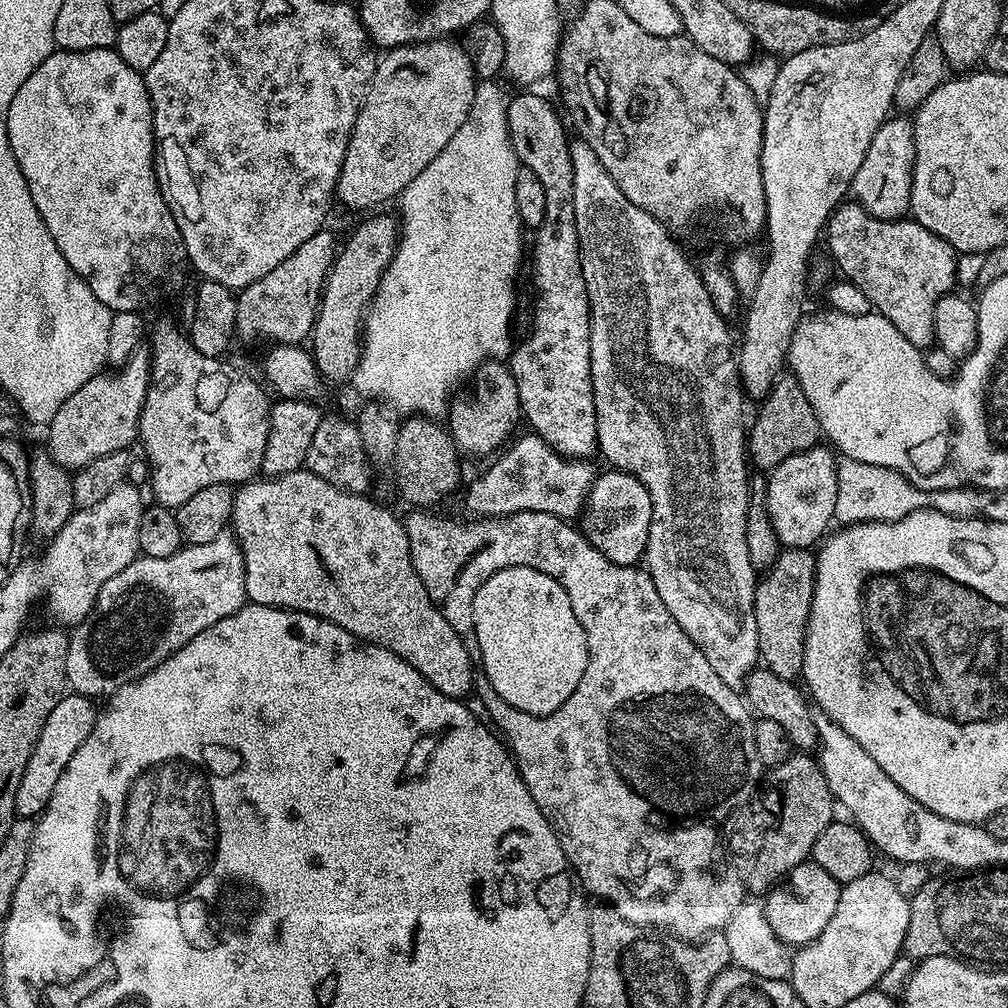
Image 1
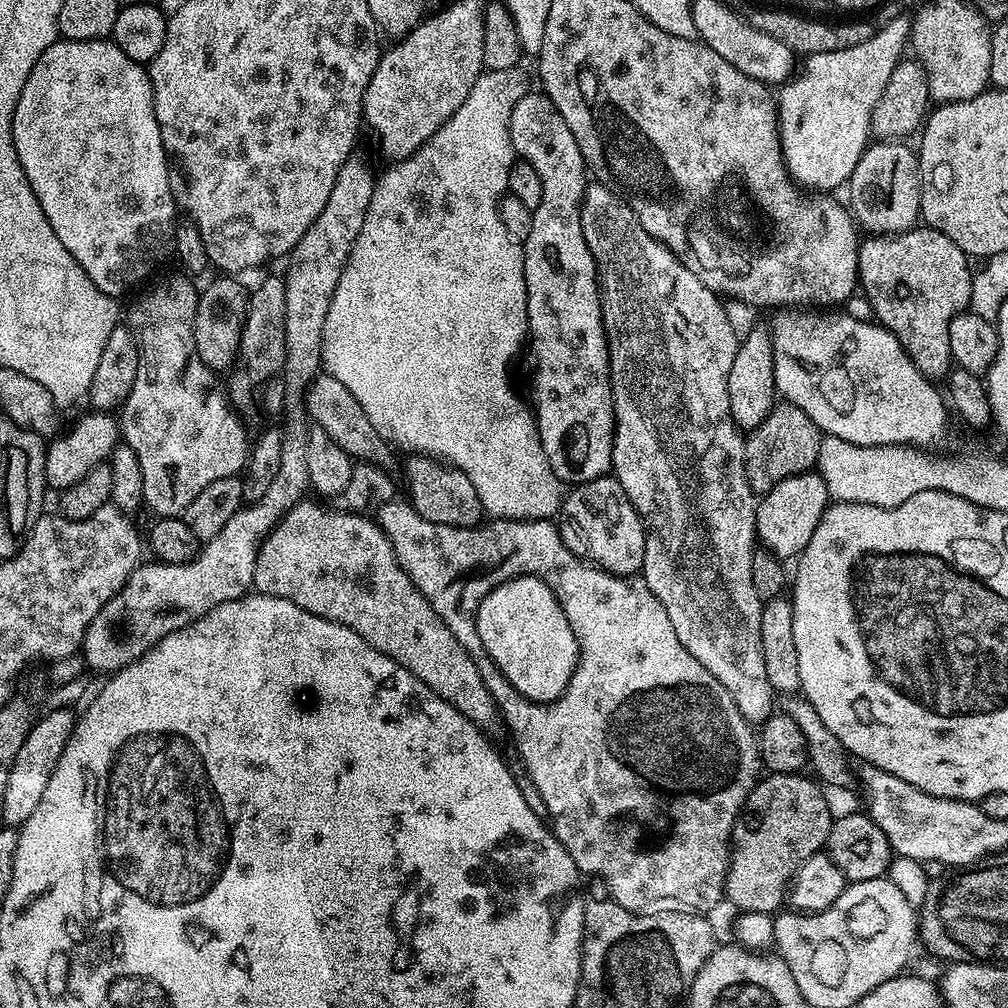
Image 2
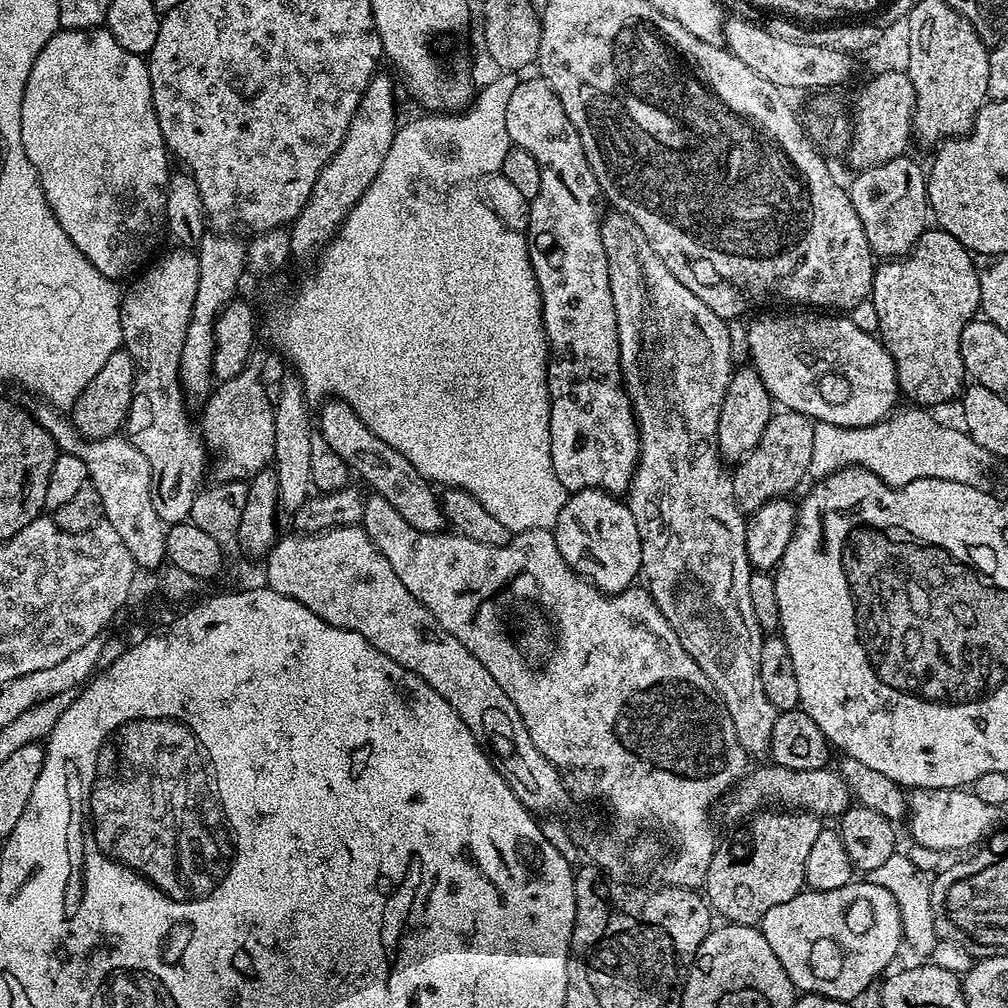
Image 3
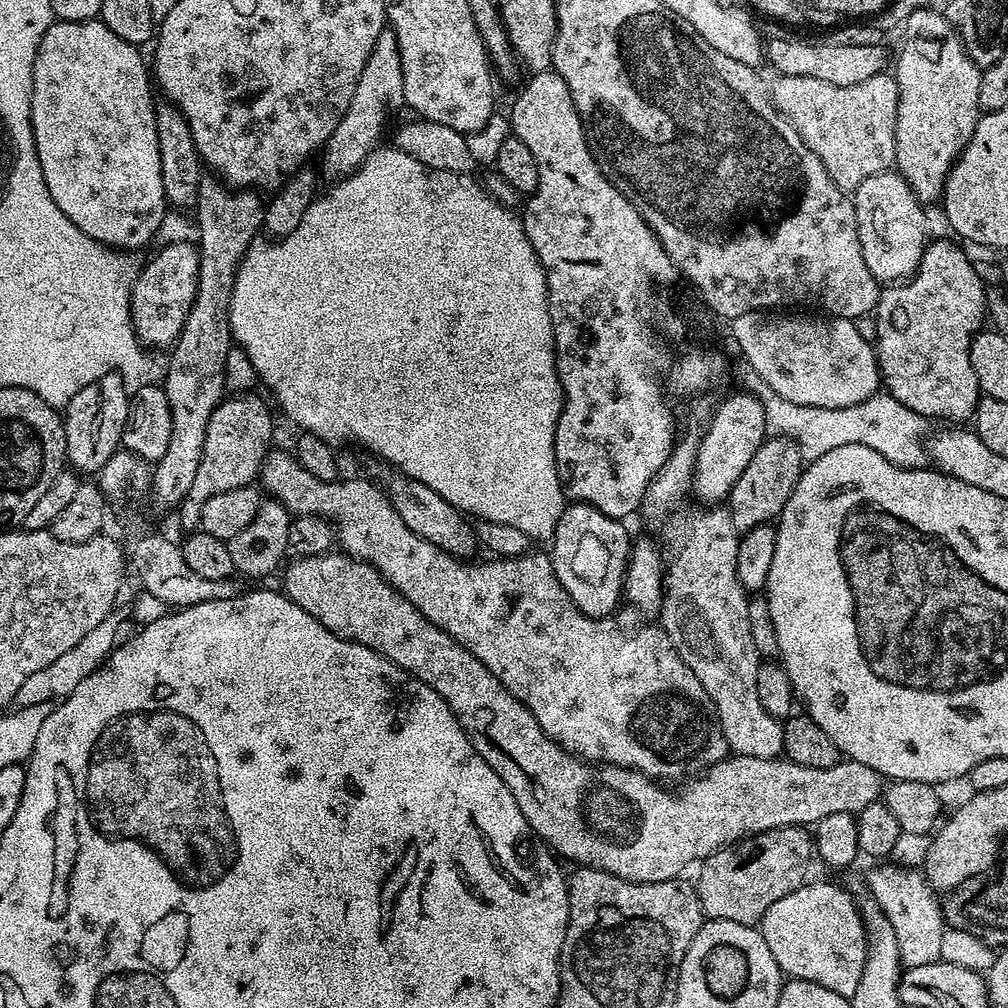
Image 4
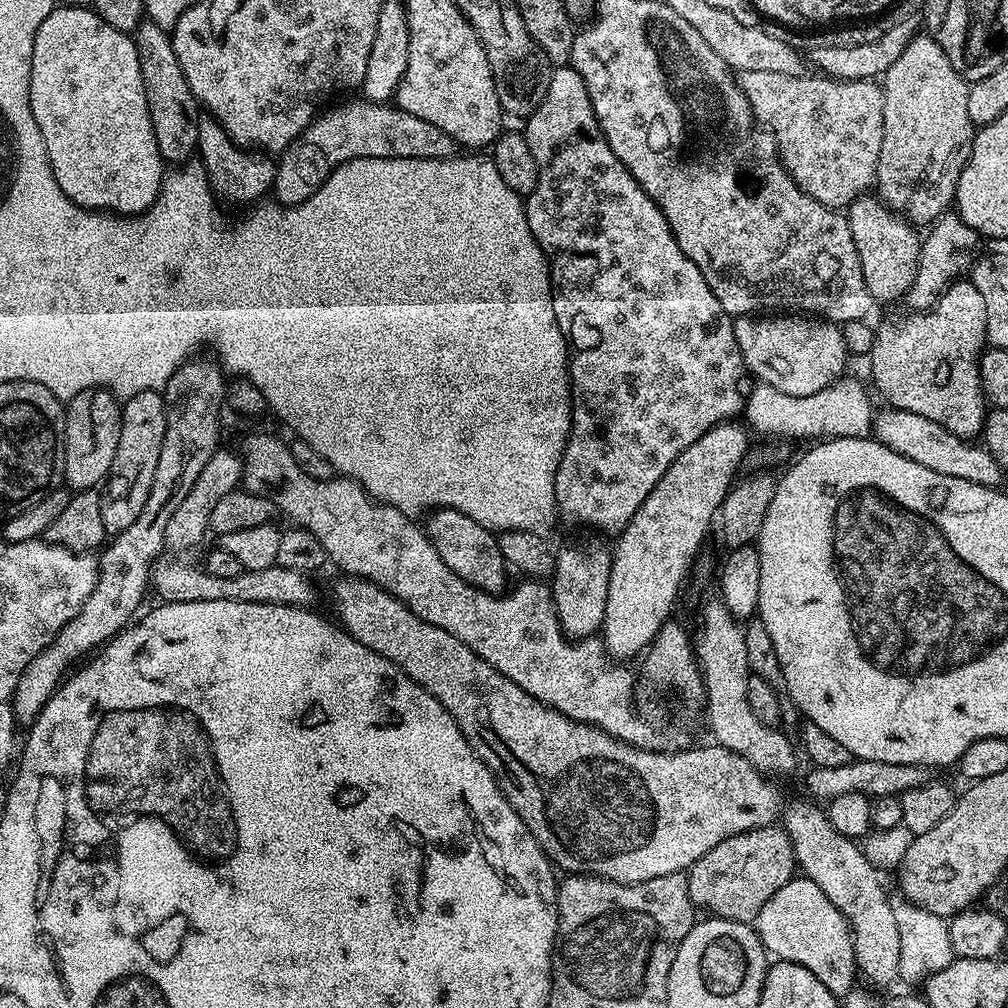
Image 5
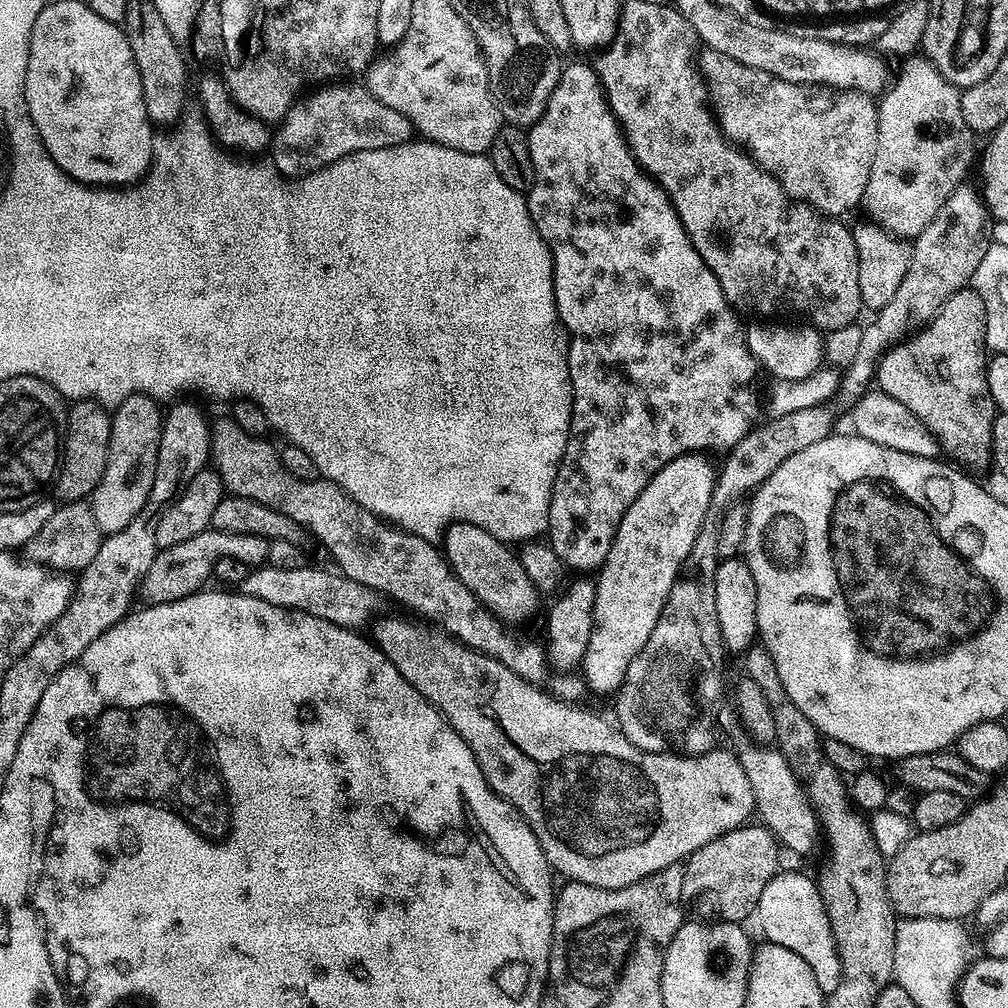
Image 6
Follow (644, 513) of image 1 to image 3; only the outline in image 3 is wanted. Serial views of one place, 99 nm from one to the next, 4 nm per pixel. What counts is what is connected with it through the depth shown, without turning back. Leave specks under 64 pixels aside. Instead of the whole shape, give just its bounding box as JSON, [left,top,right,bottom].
[554,488,642,592]

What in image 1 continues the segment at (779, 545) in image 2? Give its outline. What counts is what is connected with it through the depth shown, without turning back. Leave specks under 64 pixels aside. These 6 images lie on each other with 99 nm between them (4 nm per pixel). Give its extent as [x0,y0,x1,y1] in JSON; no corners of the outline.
[767,446,838,549]

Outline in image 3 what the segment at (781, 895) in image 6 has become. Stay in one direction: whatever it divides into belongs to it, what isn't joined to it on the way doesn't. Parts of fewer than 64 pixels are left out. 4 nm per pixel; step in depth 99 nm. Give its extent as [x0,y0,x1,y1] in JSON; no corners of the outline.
[758,882,904,1002]

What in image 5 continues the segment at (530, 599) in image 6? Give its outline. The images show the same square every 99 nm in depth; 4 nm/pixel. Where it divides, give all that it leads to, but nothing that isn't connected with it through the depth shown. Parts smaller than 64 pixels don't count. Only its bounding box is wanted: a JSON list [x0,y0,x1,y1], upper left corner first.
[422,508,509,594]

